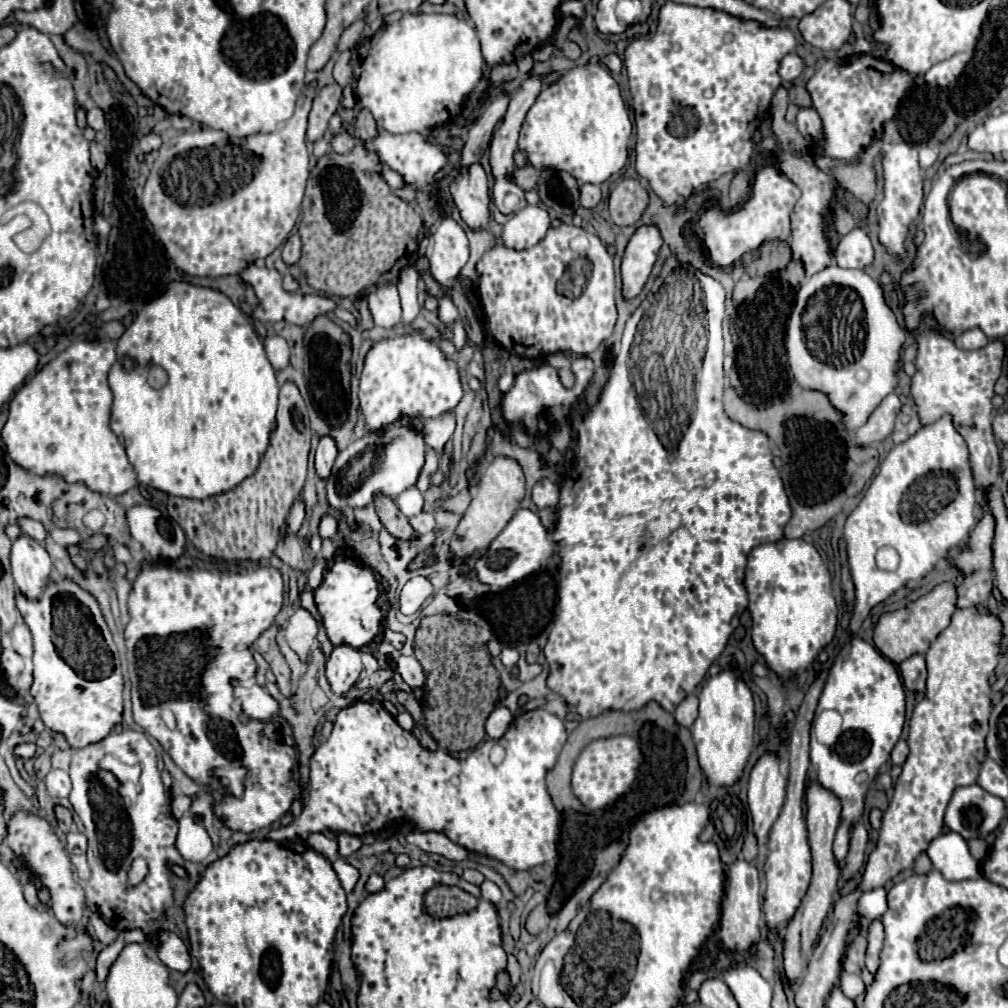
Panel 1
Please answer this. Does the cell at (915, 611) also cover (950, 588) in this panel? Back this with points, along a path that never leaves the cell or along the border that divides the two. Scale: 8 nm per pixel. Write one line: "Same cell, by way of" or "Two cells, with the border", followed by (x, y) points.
Same cell, by way of (922, 603)

